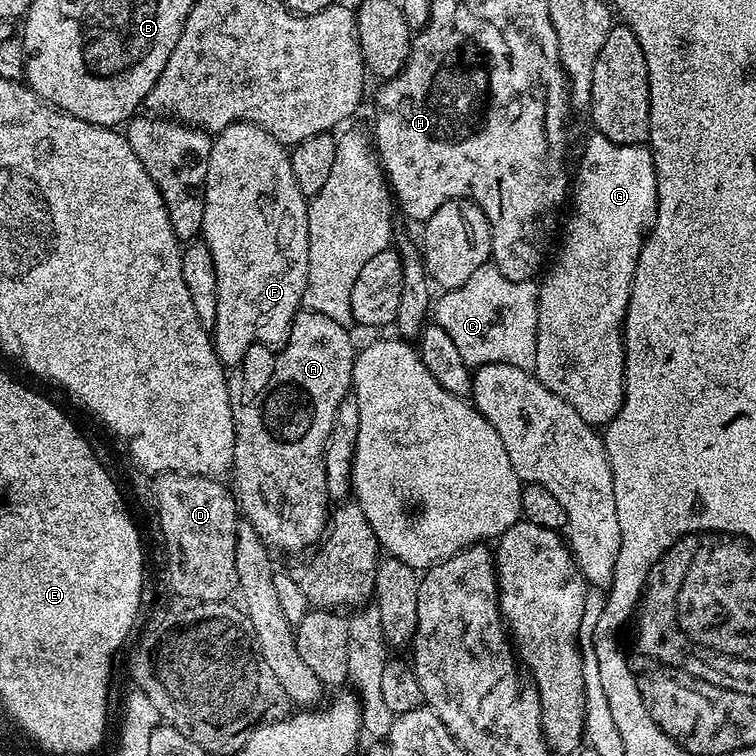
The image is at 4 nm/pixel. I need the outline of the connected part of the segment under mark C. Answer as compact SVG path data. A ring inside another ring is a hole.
M483 264L462 286L447 289L435 301L435 323L450 334L458 354L470 366L508 363L510 366L535 369L536 331L538 330L538 288L532 280L514 282L497 270L495 264Z

